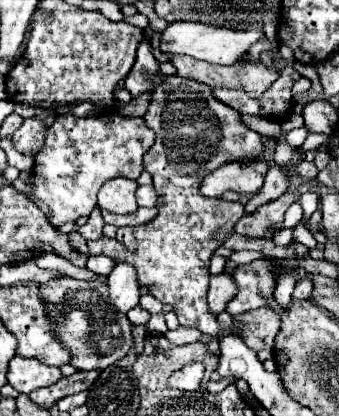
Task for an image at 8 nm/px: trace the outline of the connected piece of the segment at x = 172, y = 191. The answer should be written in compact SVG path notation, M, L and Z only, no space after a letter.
M178 75L168 77L166 83L152 93L144 121L156 133L156 143L144 155L144 169L154 177L158 215L134 227L138 249L130 253L120 241L108 237L86 241L80 233L68 235L70 245L84 255L108 255L118 263L134 265L140 285L146 285L158 301L174 305L182 327L196 327L204 335L220 337L224 327L218 323L216 315L210 313L206 301L208 267L212 253L218 249L216 235L234 233L234 225L240 215L244 215L244 205L208 199L200 195L198 187L204 175L224 163L260 157L264 151L262 135L246 127L240 121L240 113L218 101L208 85L180 79Z

